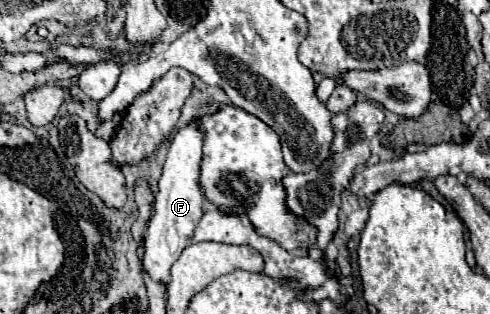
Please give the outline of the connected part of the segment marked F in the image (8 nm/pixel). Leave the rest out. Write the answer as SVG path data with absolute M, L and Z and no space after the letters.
M191 121L171 141L167 161L163 165L163 175L159 179L157 197L155 197L155 213L145 231L145 257L143 269L155 281L167 283L171 279L171 267L179 259L181 251L191 243L193 231L203 217L203 193L199 193L199 157L203 157L203 133L199 133L199 125Z

